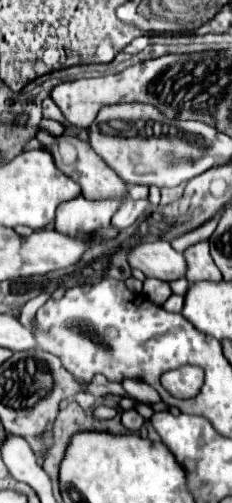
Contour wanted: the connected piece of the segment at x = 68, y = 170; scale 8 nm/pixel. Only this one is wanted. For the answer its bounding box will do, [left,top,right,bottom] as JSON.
[36,128,128,200]

